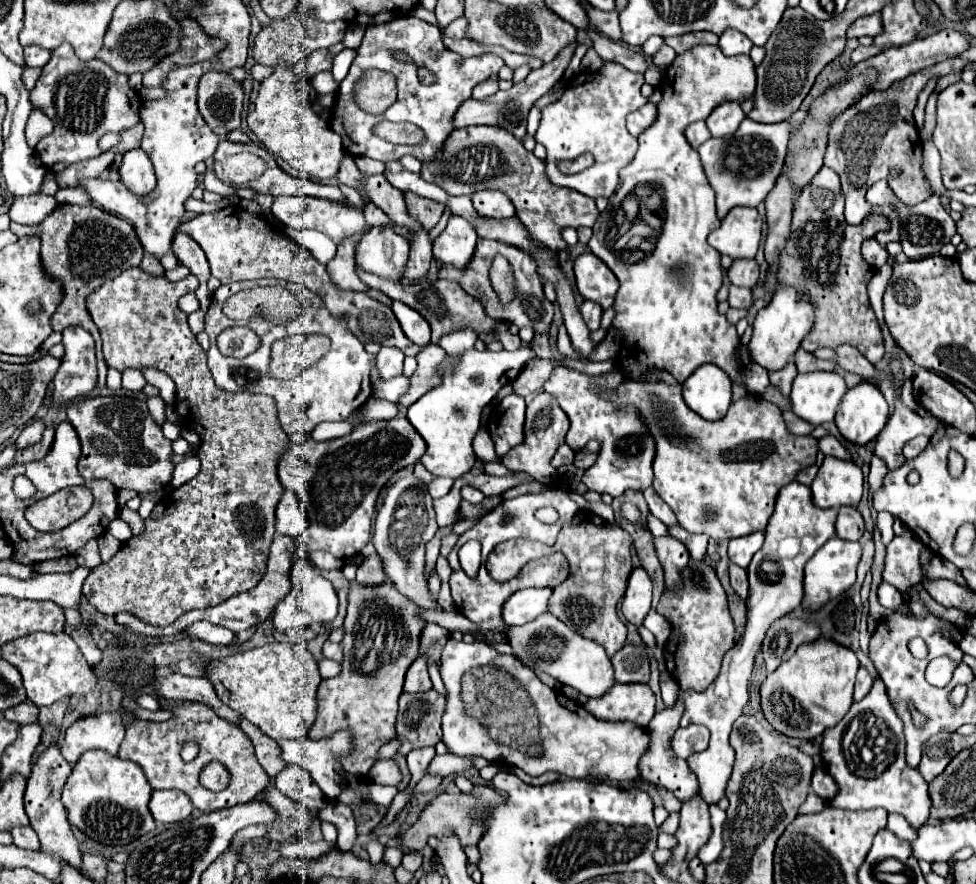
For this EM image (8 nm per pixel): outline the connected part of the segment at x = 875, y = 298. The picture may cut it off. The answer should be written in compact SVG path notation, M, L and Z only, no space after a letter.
M886 263L874 272L871 281L869 281L867 286L870 305L879 324L884 322L882 298L891 274L892 268L888 263Z

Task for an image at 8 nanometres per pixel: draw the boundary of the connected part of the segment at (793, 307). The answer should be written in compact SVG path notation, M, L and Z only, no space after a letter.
M777 289L771 303L761 309L753 323L753 335L749 341L749 353L753 363L765 367L767 371L783 369L801 347L801 341L813 329L813 305L807 303L795 289Z

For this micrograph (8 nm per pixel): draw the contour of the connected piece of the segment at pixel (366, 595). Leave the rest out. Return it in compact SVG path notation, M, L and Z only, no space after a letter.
M351 581L349 607L345 617L345 635L341 641L343 663L341 673L325 679L319 685L317 721L309 737L319 741L333 737L339 729L353 733L353 749L349 755L339 757L347 773L367 775L377 759L383 743L395 737L397 699L403 691L403 681L409 665L419 657L419 633L423 633L425 619L419 617L423 609L409 597L403 597L391 581L383 585L359 585Z

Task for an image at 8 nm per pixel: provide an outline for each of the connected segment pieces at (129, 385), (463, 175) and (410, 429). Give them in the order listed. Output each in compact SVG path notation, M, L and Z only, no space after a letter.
M131 369L131 371L125 371L123 373L123 389L133 391L133 393L139 393L145 385L147 385L147 381L145 381L145 377L143 377L141 371Z
M465 127L449 133L443 149L421 167L421 177L429 183L439 185L449 195L471 195L479 189L499 189L507 193L515 205L519 221L529 229L531 237L551 247L555 253L567 249L561 231L565 227L593 227L599 217L595 199L555 187L545 177L545 163L527 151L519 139L499 127Z
M397 415L389 421L369 421L353 427L353 431L339 439L329 441L315 441L307 439L301 445L293 445L279 461L277 473L279 481L285 489L295 491L299 505L309 521L307 531L299 537L299 543L305 545L307 551L323 549L335 555L337 559L355 557L361 553L361 549L369 541L371 533L371 519L375 515L375 499L381 491L381 487L391 479L391 475L407 465L413 465L423 453L427 445L423 445L423 439L419 433L415 433L415 427L407 421L405 415Z

